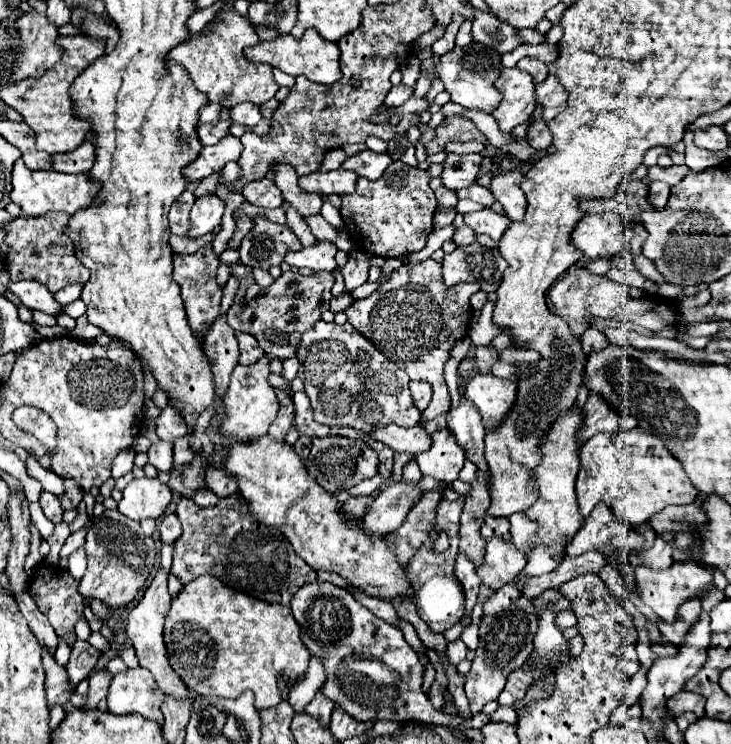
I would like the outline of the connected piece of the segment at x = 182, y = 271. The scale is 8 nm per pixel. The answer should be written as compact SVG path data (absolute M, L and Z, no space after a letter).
M204 247L196 251L194 255L176 255L174 257L174 279L182 287L182 299L186 305L188 321L192 331L202 343L202 335L208 331L210 323L218 317L220 313L220 297L222 297L222 287L216 283L216 269L218 269L218 257L214 255L212 247Z

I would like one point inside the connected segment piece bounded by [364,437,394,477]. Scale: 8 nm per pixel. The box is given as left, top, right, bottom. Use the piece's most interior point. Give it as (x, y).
(386, 455)

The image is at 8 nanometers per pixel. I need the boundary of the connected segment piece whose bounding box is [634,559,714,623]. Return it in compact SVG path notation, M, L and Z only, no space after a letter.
M676 561L668 569L652 569L652 567L638 567L634 571L634 579L638 583L638 591L644 603L666 623L674 623L678 607L690 599L702 599L700 591L706 591L712 585L714 573L702 567L696 561Z

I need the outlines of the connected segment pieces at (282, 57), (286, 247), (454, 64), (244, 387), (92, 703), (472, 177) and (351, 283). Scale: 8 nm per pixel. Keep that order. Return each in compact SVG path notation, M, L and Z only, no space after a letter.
M308 29L302 39L294 39L292 35L280 35L272 41L260 41L258 45L246 49L244 57L252 63L268 63L268 65L292 75L292 77L304 75L314 83L330 85L336 79L340 79L340 65L338 65L340 49L338 49L338 45L322 39L318 35L318 31L314 31L314 29Z
M264 215L252 217L254 227L240 243L240 259L248 267L268 269L280 265L290 249L300 249L300 241L288 225L278 225Z
M472 41L466 47L454 47L446 55L440 57L438 75L450 93L452 101L462 105L464 109L476 109L484 113L492 113L494 107L498 107L498 99L502 99L502 91L494 87L494 81L498 79L502 71L502 55L496 49L490 49L482 43Z
M264 355L254 365L236 365L230 375L230 385L226 391L226 417L222 423L222 433L232 439L252 441L256 437L262 437L268 433L270 423L278 415L278 399L274 393L274 387L268 383L270 375L270 359Z
M96 671L88 679L90 681L90 689L88 689L88 695L86 695L86 705L82 709L96 709L100 699L106 699L110 679L112 679L112 673L108 673L108 671Z
M448 153L444 161L444 171L440 175L442 185L446 185L452 191L458 191L462 187L472 187L478 181L480 165L482 165L482 155L478 153L470 155Z
M352 251L350 253L350 259L348 263L340 269L340 273L344 275L344 283L346 283L346 291L352 291L356 287L360 287L362 283L366 283L366 277L368 277L368 257L366 253L362 251Z

